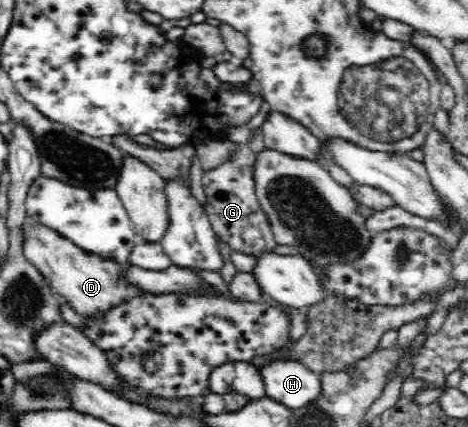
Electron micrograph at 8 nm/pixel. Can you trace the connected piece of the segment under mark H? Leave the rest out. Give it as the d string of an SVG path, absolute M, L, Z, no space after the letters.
M276 360L263 367L267 397L291 410L311 406L320 397L321 376L296 360Z

